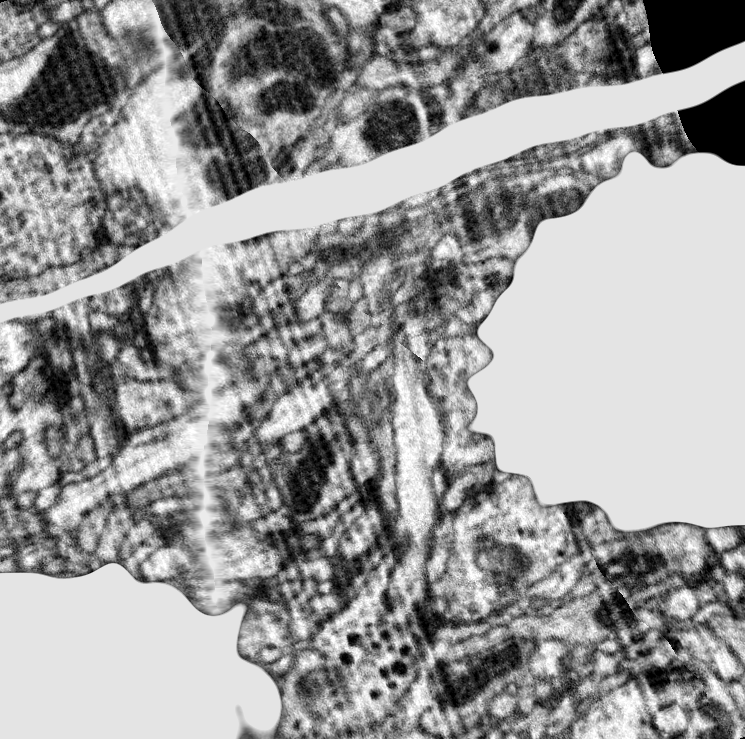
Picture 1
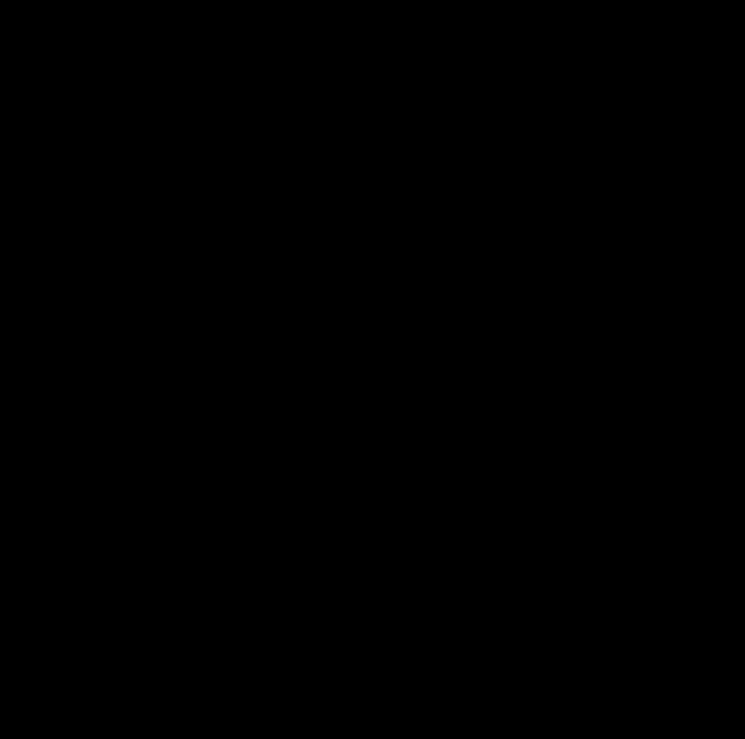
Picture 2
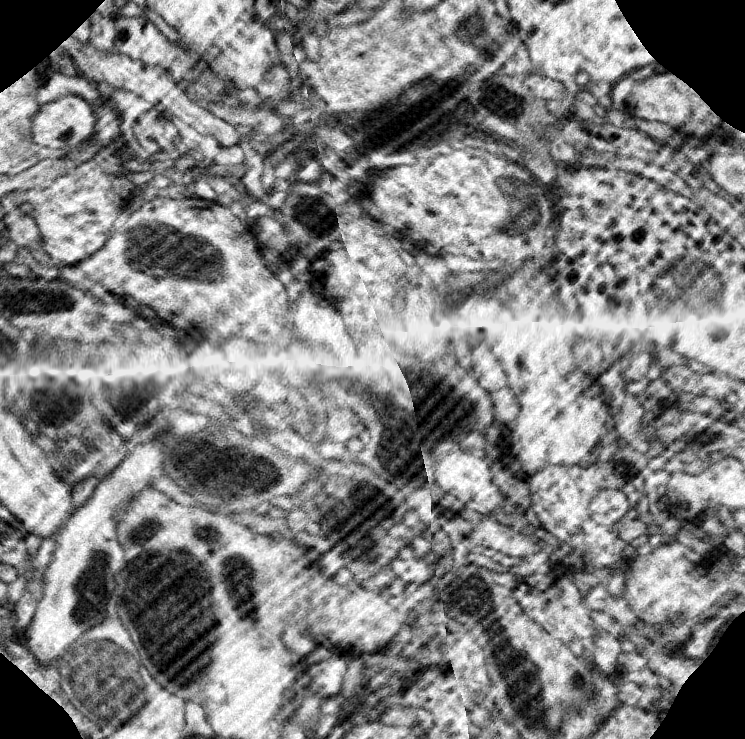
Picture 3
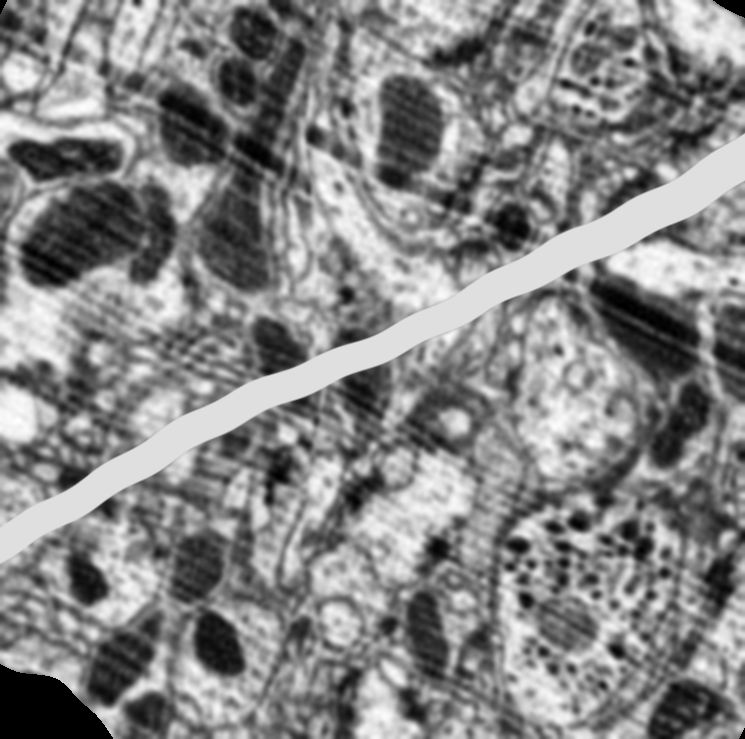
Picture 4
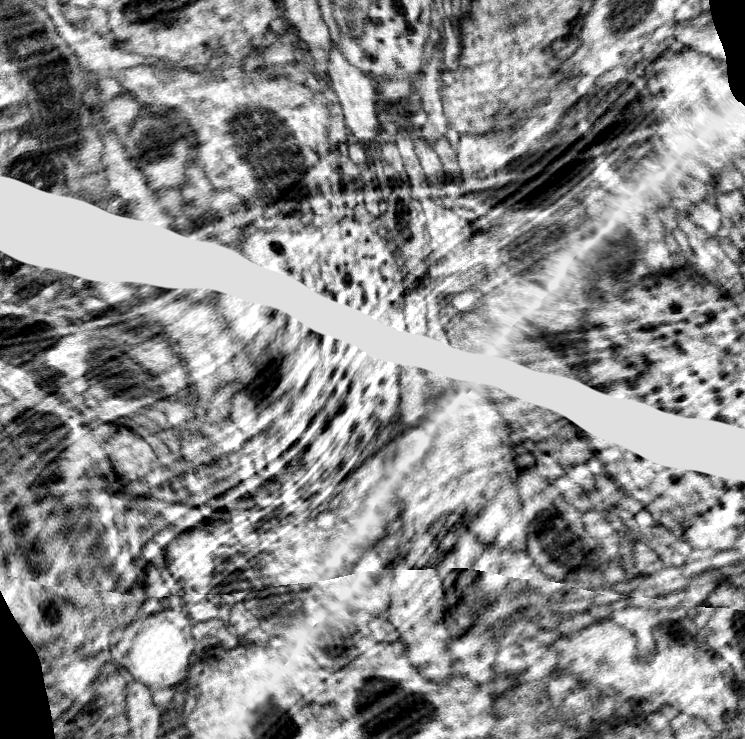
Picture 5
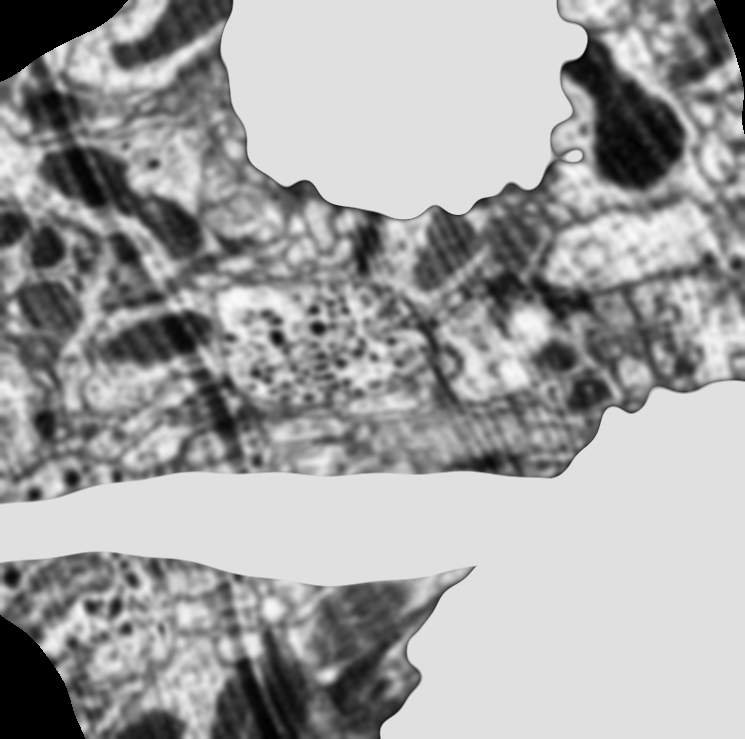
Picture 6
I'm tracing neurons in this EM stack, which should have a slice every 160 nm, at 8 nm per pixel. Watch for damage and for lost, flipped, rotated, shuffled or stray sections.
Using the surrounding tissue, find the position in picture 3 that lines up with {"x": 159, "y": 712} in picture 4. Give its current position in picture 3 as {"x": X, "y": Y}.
{"x": 581, "y": 682}

